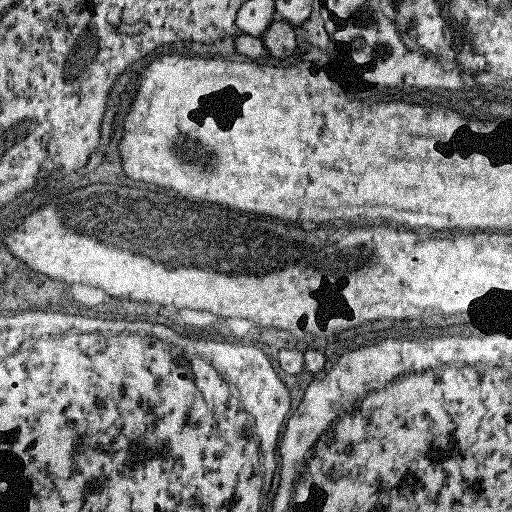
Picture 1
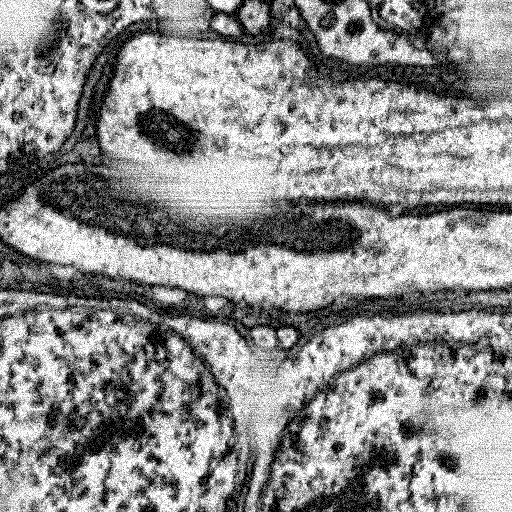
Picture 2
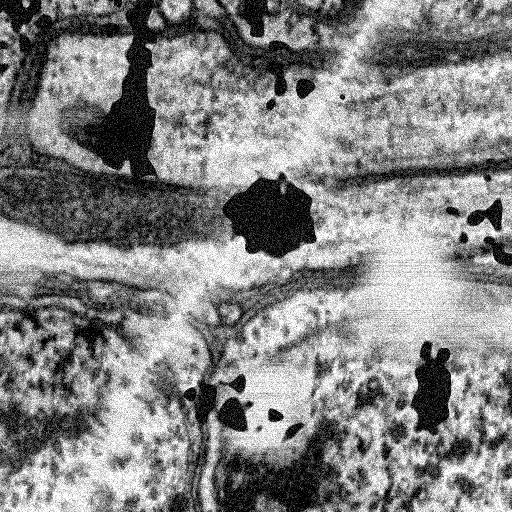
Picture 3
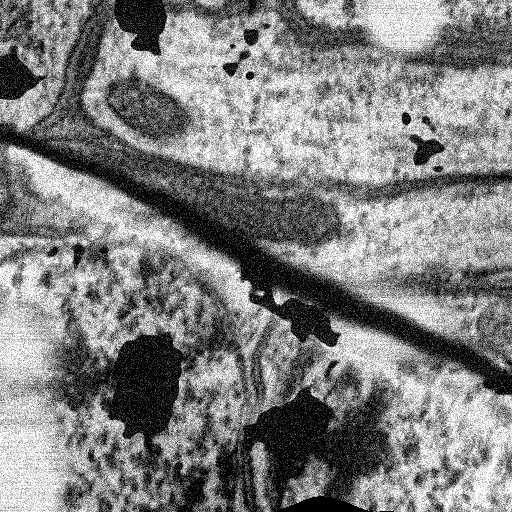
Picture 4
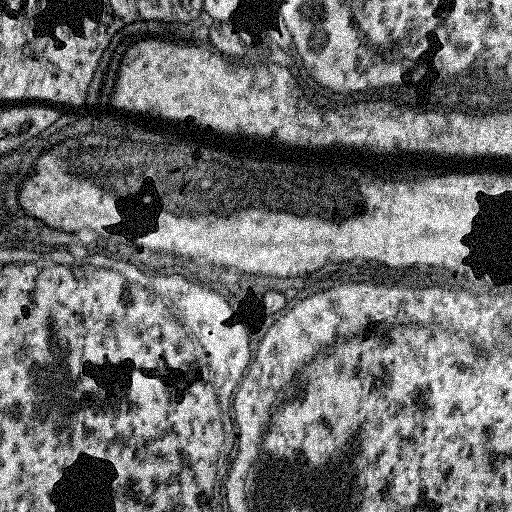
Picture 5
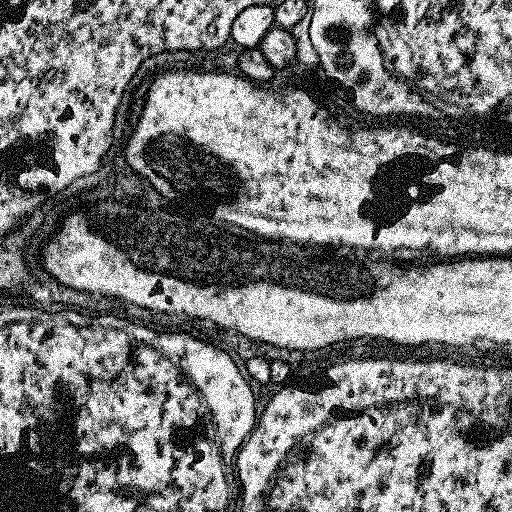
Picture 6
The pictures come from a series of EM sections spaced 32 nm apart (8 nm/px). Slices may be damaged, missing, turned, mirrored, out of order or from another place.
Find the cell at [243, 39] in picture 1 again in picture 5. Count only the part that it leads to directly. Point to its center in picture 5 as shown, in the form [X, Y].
[224, 37]

